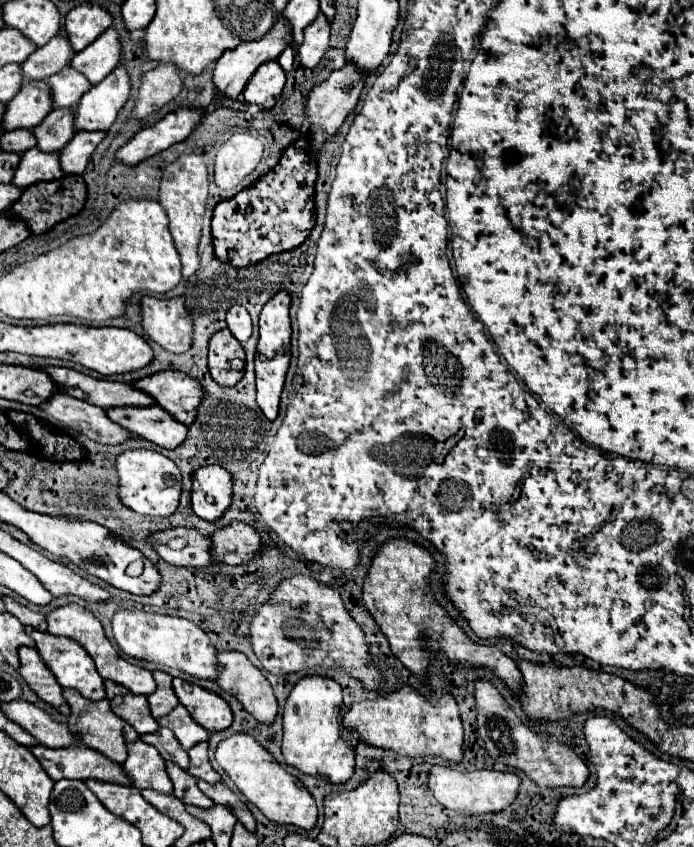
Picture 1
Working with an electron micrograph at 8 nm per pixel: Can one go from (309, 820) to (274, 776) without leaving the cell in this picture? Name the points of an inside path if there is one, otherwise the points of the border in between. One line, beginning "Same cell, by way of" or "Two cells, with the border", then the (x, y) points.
Same cell, by way of (298, 806)

